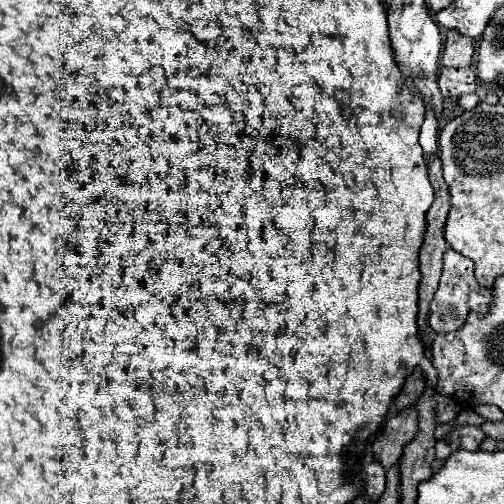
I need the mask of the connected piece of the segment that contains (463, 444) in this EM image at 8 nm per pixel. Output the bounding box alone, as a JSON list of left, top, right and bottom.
[435,426,487,460]

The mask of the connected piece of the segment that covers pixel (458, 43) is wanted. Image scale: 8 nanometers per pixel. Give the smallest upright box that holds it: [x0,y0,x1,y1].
[441,30,473,68]

